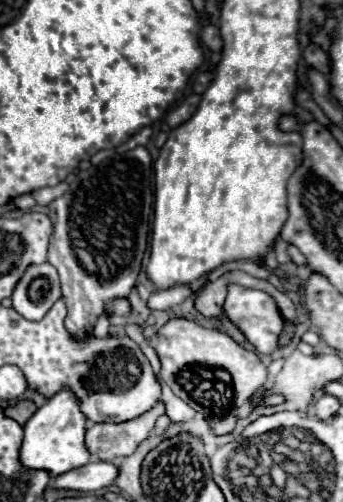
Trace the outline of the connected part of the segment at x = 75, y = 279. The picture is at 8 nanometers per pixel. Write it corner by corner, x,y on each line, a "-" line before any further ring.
139,146
125,154
115,154
101,166
81,170
69,190
49,204
49,218
53,222
53,234
49,242
47,262
55,266
61,280
61,294
67,306
65,326
71,338
87,340
93,334
93,326
101,314
113,314
113,300
127,298
141,272
141,262
147,250
149,224
153,212
153,170
147,148

